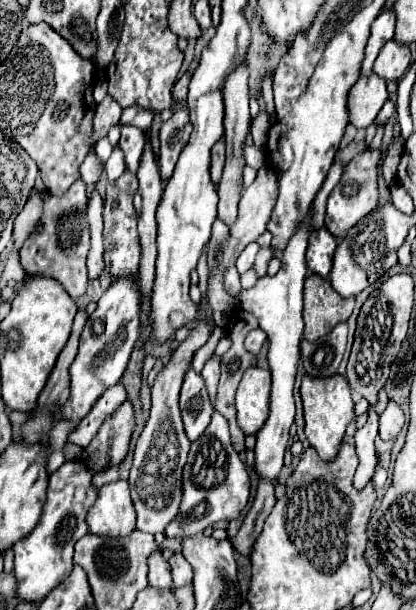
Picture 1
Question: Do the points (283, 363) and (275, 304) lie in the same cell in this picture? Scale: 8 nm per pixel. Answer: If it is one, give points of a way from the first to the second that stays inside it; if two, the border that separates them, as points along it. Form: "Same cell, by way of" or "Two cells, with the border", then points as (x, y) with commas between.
Same cell, by way of (282, 334)

